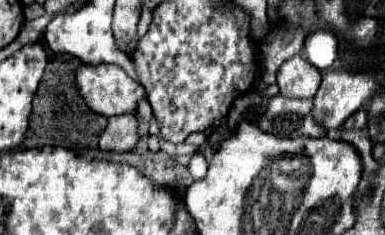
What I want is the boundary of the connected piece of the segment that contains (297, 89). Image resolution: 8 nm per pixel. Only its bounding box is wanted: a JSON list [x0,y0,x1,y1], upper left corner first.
[277,56,321,98]

